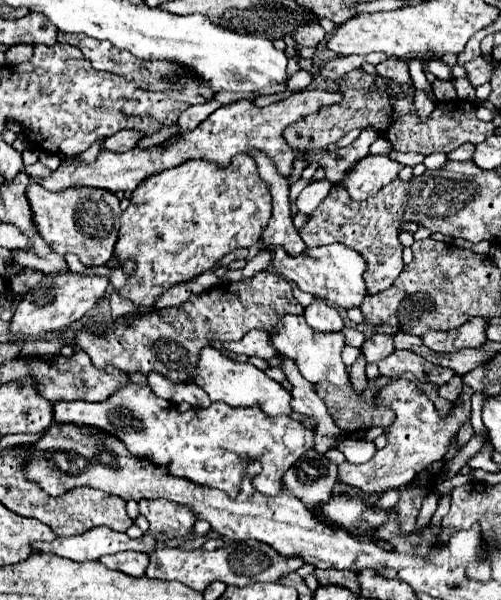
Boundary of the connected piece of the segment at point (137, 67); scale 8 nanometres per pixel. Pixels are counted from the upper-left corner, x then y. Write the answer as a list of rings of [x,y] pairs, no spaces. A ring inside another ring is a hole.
[[[60,31],[58,33],[58,43],[68,43],[68,45],[78,47],[84,53],[84,57],[92,63],[94,69],[122,75],[124,79],[136,83],[144,91],[162,91],[168,97],[184,101],[188,105],[208,103],[216,97],[216,93],[210,91],[210,83],[202,83],[202,79],[194,79],[194,75],[186,75],[186,71],[182,71],[182,67],[178,67],[176,63],[162,63],[158,59],[146,59],[146,61],[144,59],[134,59],[134,55],[130,55],[128,51],[116,49],[112,43],[98,41],[98,39],[92,39],[88,35],[66,35],[66,33]]]

